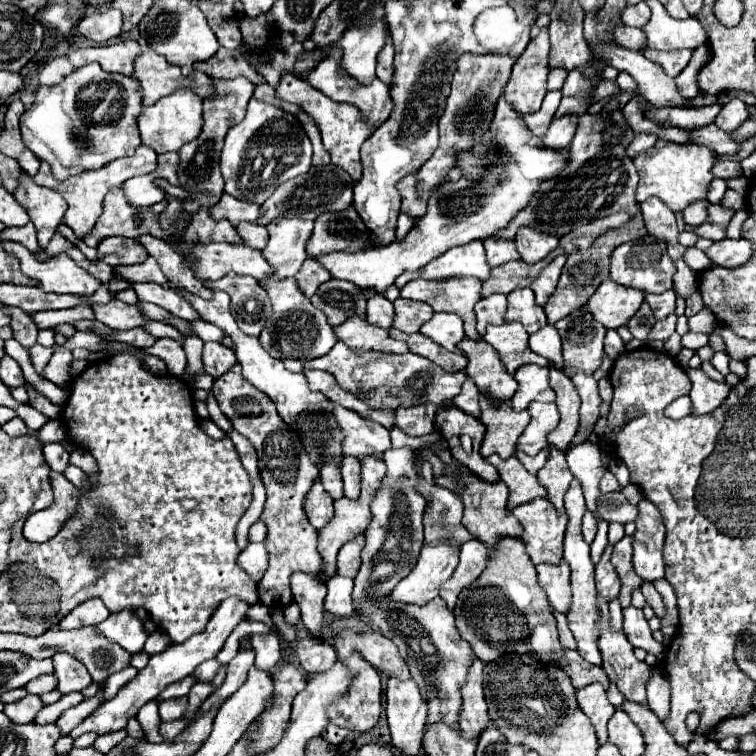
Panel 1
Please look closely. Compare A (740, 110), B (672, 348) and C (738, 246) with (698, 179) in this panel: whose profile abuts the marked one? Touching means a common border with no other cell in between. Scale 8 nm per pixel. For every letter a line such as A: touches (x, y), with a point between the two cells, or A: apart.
A: apart
B: apart
C: apart

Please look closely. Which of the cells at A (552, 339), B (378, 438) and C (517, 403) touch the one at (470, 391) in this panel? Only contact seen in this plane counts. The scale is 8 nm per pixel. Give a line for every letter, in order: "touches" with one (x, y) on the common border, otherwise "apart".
A: apart
B: apart
C: apart

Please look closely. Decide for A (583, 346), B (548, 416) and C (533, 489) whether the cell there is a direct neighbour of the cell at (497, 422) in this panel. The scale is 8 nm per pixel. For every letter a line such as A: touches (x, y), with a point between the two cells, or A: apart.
A: apart
B: touches (524, 429)
C: touches (501, 457)

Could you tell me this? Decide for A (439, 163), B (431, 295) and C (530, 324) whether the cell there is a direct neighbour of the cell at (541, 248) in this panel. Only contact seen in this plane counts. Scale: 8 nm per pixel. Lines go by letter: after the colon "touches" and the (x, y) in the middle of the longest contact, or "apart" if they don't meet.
A: apart
B: apart
C: apart

